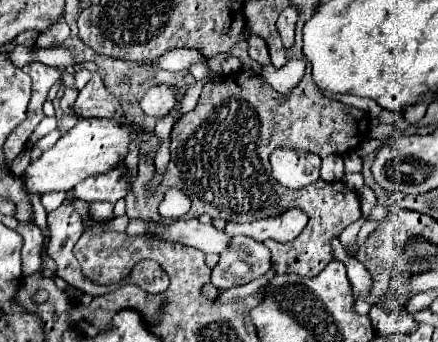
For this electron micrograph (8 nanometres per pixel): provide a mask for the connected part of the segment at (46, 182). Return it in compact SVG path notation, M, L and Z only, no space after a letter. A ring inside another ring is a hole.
M80 118L78 124L68 130L48 152L44 152L36 162L28 166L26 188L38 194L52 192L52 190L72 190L78 182L108 174L112 168L122 164L130 152L132 138L146 140L148 130L136 122L118 122L114 118Z

